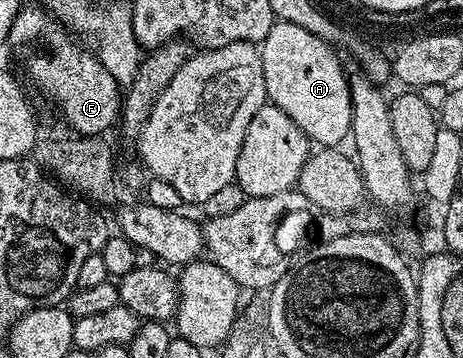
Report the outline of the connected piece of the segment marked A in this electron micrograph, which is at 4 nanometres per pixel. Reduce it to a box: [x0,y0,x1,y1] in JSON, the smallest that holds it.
[260,21,352,148]

